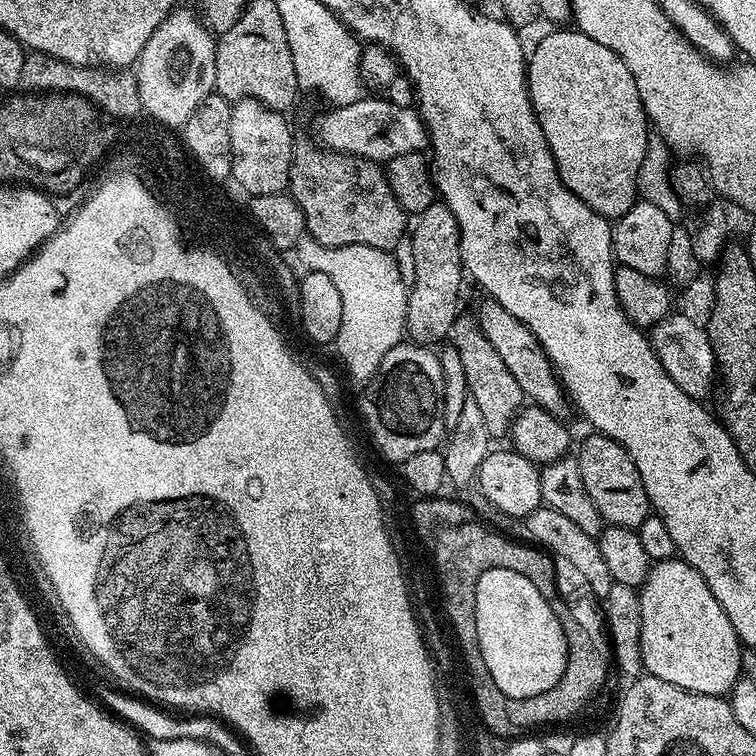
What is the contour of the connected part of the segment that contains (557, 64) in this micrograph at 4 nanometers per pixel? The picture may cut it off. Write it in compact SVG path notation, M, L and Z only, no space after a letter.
M552 30L549 36L544 36L536 44L536 49L531 49L530 55L526 60L526 71L528 74L528 96L532 100L532 112L538 118L542 126L542 134L548 143L548 153L552 156L552 161L556 165L556 173L560 176L560 181L565 184L576 197L584 202L586 206L594 209L600 216L615 222L620 219L630 206L635 204L638 199L636 191L636 175L642 166L642 158L646 154L646 146L650 135L650 125L648 115L644 113L642 98L638 98L638 86L634 86L634 74L626 70L626 62L614 50L606 50L602 42L594 42L586 33L579 30L564 32L568 30Z

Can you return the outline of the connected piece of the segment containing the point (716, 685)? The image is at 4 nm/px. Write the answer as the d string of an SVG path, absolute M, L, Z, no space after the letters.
M679 558L658 560L649 567L648 576L644 579L638 591L642 608L642 662L644 663L644 672L654 678L662 678L662 682L670 682L674 686L682 686L688 692L727 697L736 681L741 679L742 676L740 670L742 645L740 637L737 636L734 630L734 626L730 626L730 618L726 618L722 606L718 606L718 598L714 598L714 594L710 594L710 586L706 586L702 574L698 574L698 570L694 570L694 566L690 566L685 560Z

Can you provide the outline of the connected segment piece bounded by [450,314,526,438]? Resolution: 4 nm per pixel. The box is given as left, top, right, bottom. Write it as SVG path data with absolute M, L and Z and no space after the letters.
M460 314L455 320L450 333L450 344L458 350L458 358L462 358L462 370L466 370L466 386L468 394L473 395L480 413L486 420L486 428L492 438L507 437L510 432L512 417L525 407L526 397L522 386L518 386L514 374L502 362L502 354L494 350L490 338L482 334L480 321L475 315Z

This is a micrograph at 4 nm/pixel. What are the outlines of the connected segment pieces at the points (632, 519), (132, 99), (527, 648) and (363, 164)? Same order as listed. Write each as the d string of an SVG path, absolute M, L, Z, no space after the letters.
M591 435L581 442L578 451L582 482L586 485L586 494L590 494L590 502L594 502L600 517L608 524L640 528L650 515L650 505L646 486L642 486L642 478L638 474L638 466L634 466L628 451L609 436Z
M29 51L25 55L20 88L29 92L66 92L85 96L92 100L102 113L117 116L116 120L120 122L135 121L135 116L141 115L142 112L135 71L88 68L84 64L71 64L48 56L45 52Z
M488 569L477 582L476 626L478 646L490 678L509 701L527 702L550 690L568 665L568 643L554 610L522 574Z
M312 140L295 141L287 187L302 210L307 235L327 248L357 244L395 249L405 239L410 216L394 198L385 169L375 160L334 152Z

